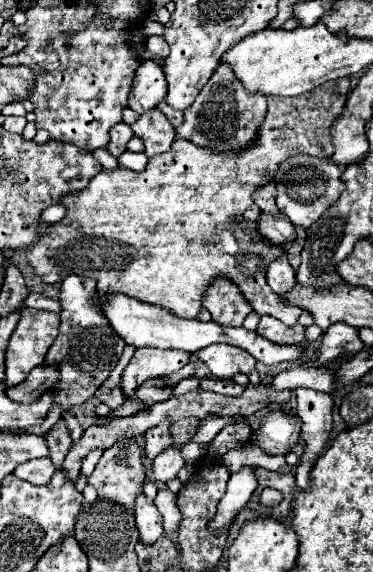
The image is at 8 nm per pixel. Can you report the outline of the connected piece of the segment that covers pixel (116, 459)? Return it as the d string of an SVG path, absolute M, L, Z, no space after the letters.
M134 437L118 441L114 447L106 449L94 469L94 473L88 477L88 485L92 485L98 491L100 499L116 501L128 509L134 507L136 497L142 493L142 483L146 477L146 467L144 467L144 455Z

